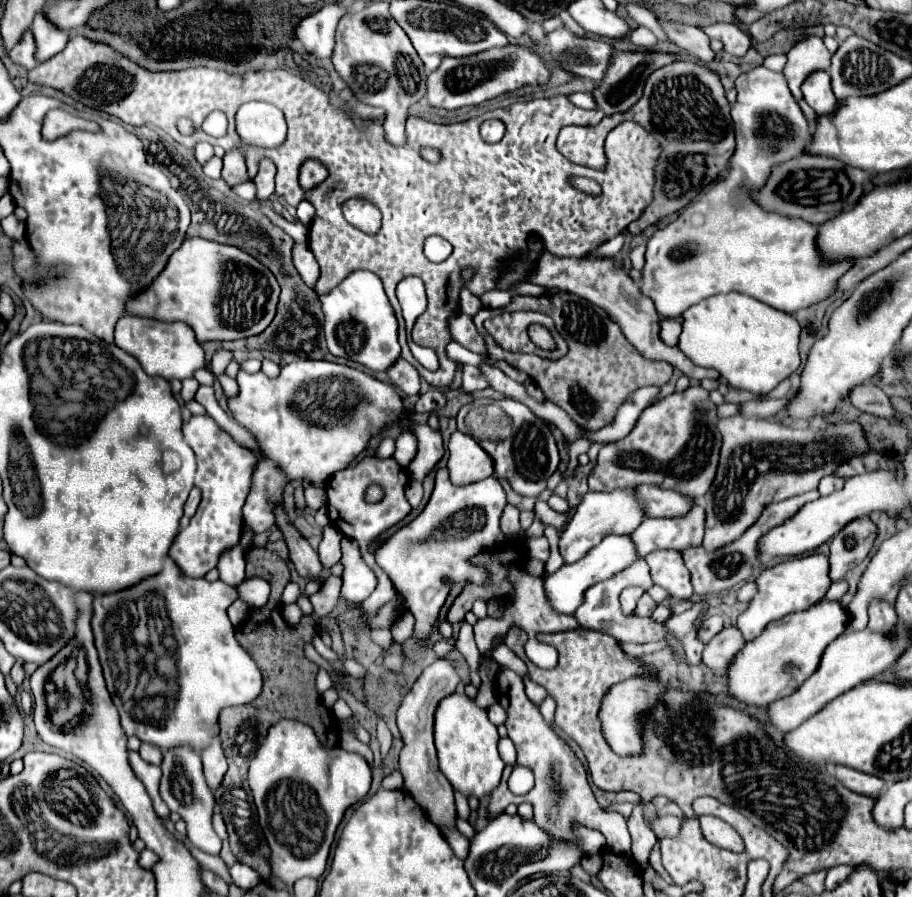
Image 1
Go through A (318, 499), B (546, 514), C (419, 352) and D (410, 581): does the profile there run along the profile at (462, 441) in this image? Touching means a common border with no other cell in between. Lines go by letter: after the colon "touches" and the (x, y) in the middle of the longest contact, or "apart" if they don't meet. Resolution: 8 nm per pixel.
A: apart
B: apart
C: apart
D: touches (466, 483)

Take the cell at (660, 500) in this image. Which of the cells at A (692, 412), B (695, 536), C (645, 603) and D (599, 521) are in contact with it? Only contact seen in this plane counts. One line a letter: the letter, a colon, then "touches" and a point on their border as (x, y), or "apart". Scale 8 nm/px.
A: touches (668, 488)
B: touches (673, 517)
C: apart
D: touches (641, 501)

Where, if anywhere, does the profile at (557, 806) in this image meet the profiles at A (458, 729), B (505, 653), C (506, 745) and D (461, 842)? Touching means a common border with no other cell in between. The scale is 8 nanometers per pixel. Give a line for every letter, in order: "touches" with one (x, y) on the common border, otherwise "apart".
A: touches (499, 782)
B: touches (511, 669)
C: touches (515, 748)
D: apart

